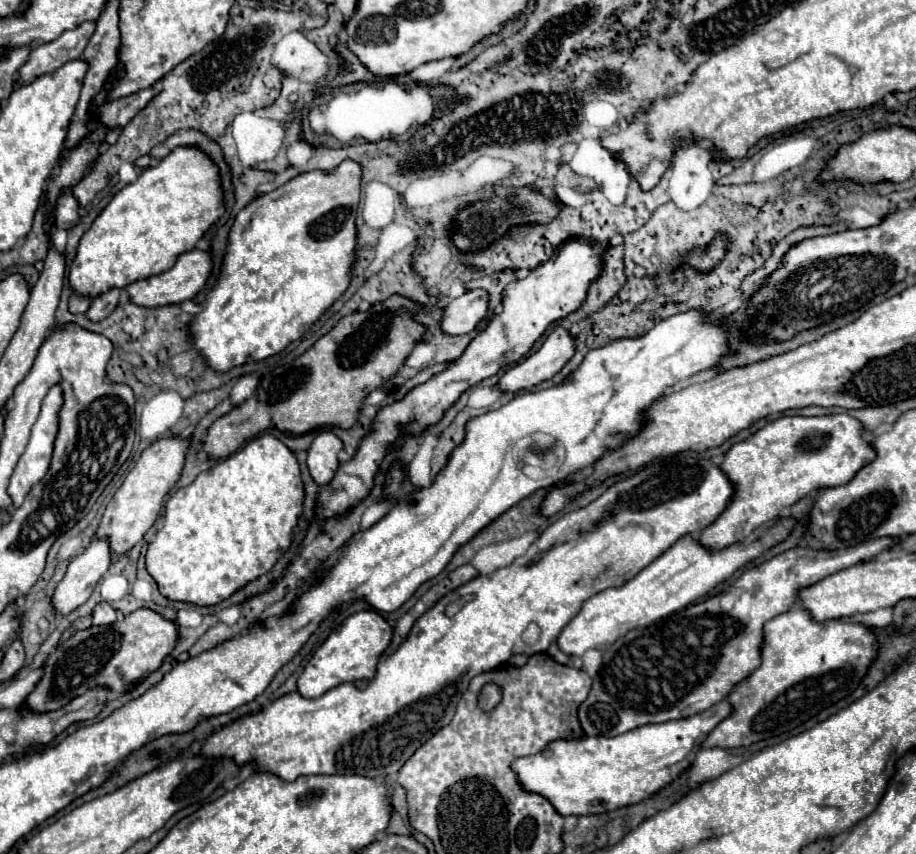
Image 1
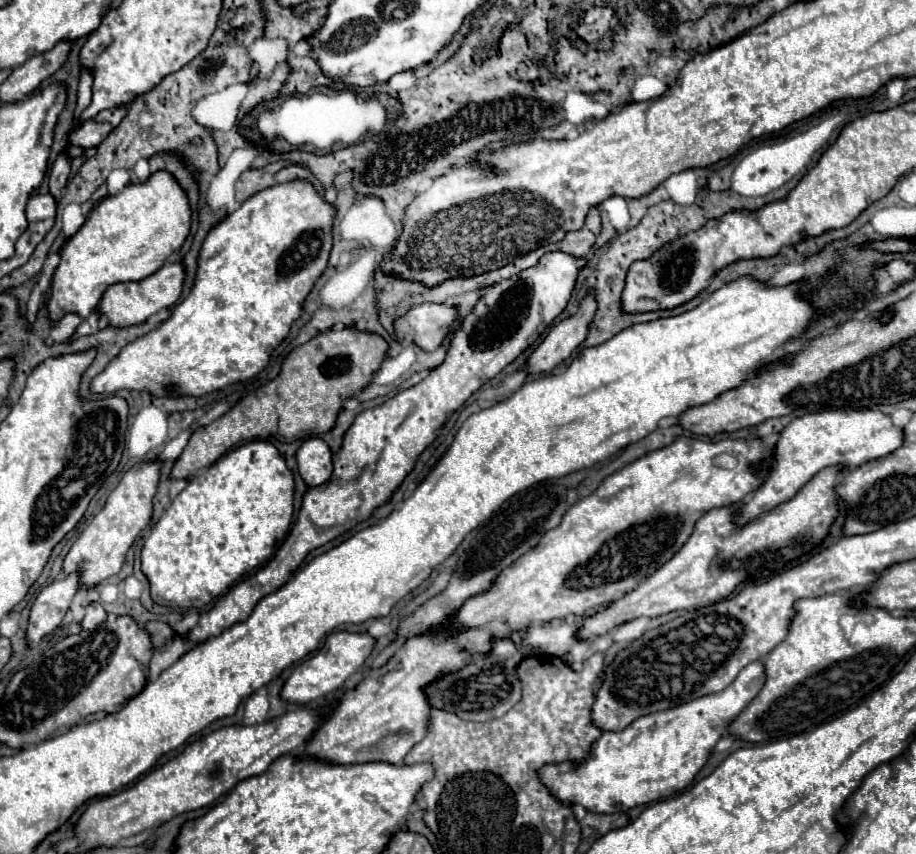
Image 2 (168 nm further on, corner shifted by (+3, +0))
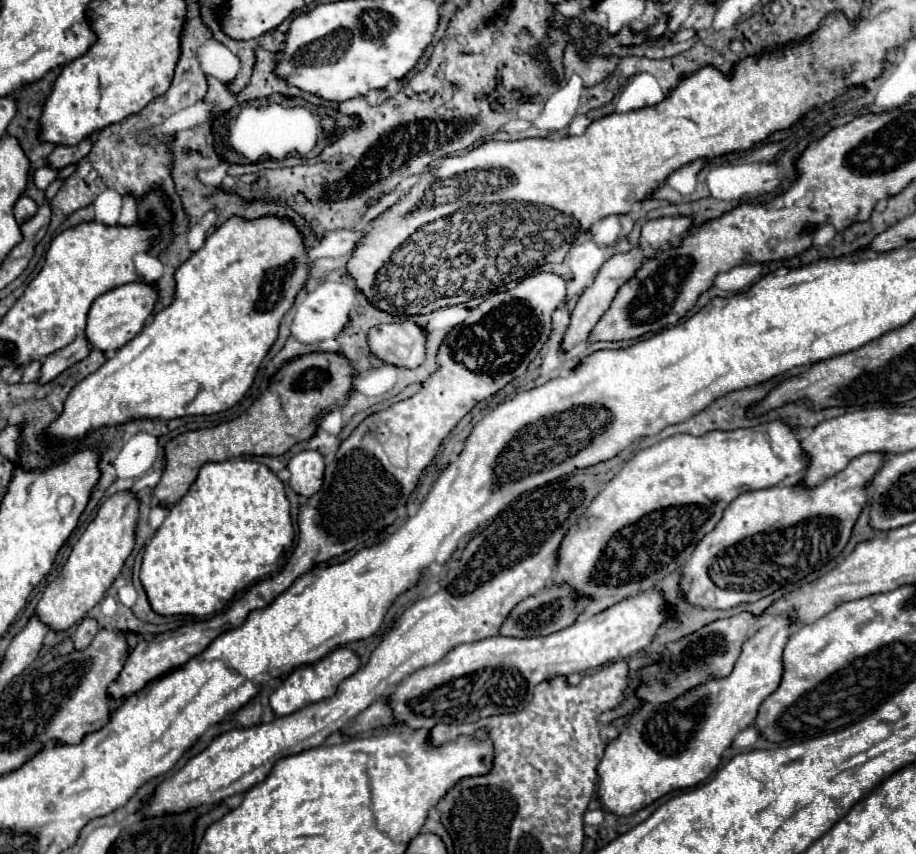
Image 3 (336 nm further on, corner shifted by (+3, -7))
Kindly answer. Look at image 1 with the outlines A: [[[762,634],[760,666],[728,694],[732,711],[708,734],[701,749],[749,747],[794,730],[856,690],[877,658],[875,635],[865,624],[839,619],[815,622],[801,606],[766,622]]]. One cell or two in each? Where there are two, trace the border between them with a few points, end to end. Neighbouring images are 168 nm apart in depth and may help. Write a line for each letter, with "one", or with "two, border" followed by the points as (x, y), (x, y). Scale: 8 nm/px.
A: one

